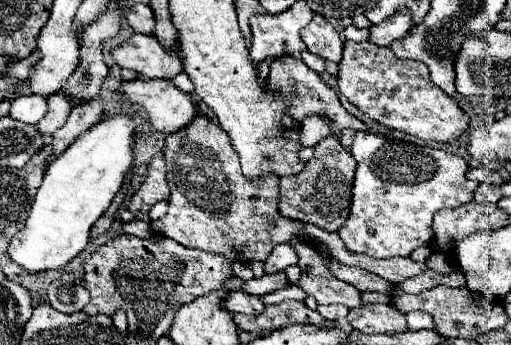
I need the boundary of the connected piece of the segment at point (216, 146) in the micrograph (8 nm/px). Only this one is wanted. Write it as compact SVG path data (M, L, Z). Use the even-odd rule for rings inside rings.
M201 111L195 115L191 125L185 125L173 135L167 135L165 141L165 163L167 163L167 181L169 181L169 211L165 217L151 223L153 231L179 241L181 245L193 249L205 249L213 253L223 253L231 261L249 263L253 259L265 261L271 249L279 243L285 243L301 231L309 237L319 239L327 245L329 253L343 265L355 265L369 273L381 275L391 283L401 283L409 277L419 275L427 269L425 263L417 263L411 257L391 257L391 259L371 259L363 253L351 253L345 249L339 233L323 231L311 223L291 221L277 213L279 199L279 177L269 173L257 179L247 179L241 173L239 155L231 145L223 127ZM277 213L277 223L275 223Z

